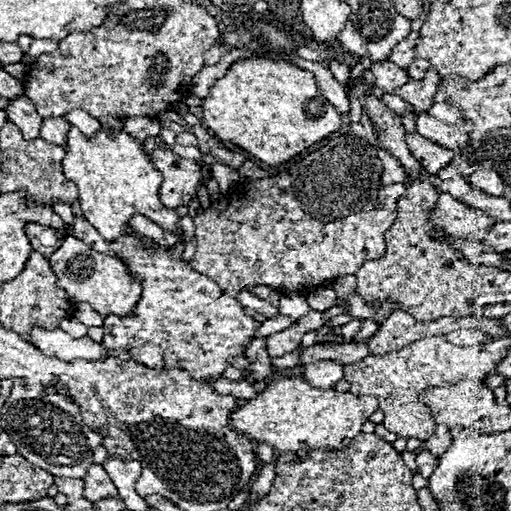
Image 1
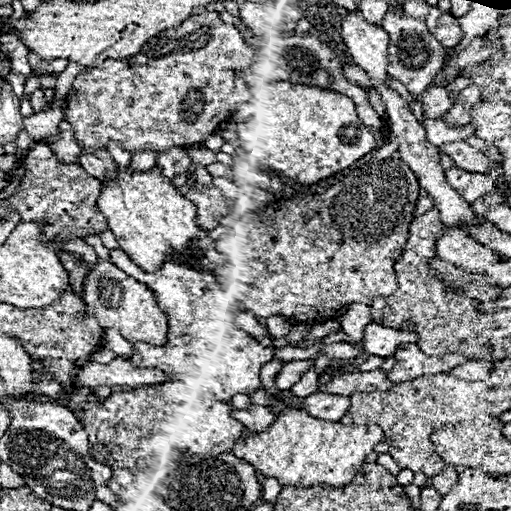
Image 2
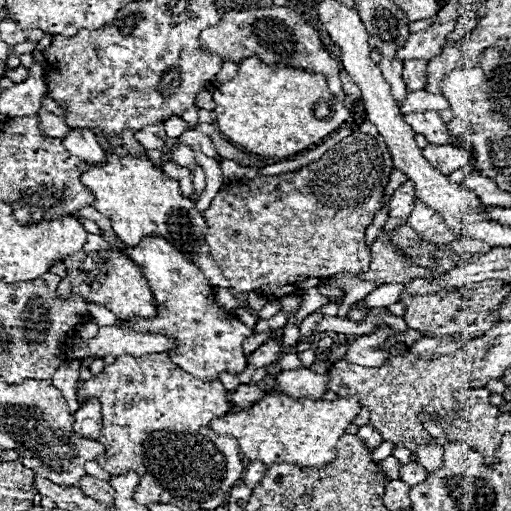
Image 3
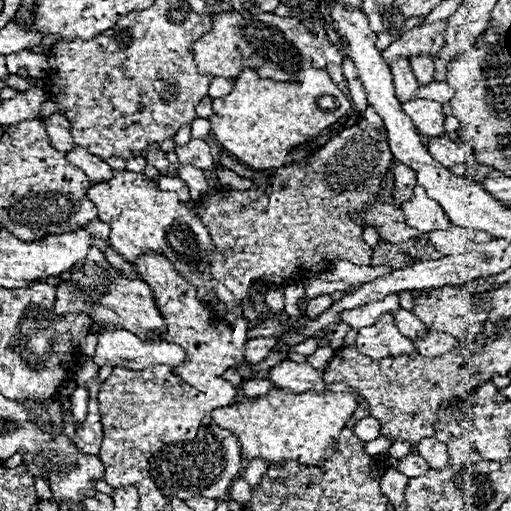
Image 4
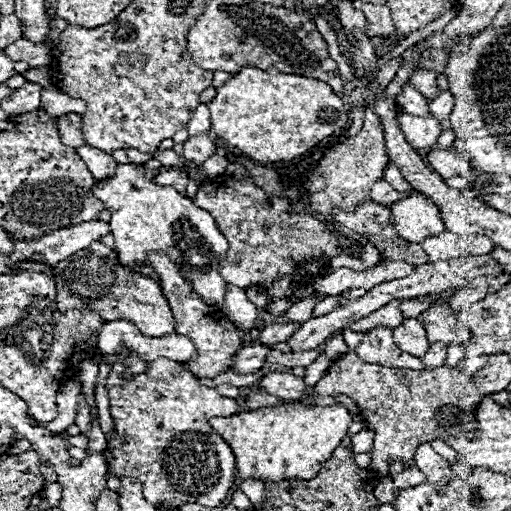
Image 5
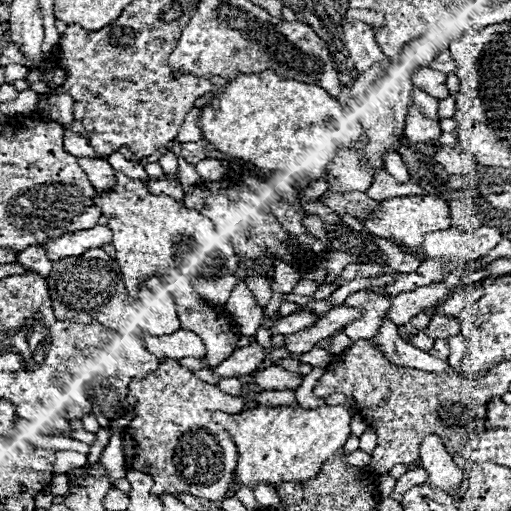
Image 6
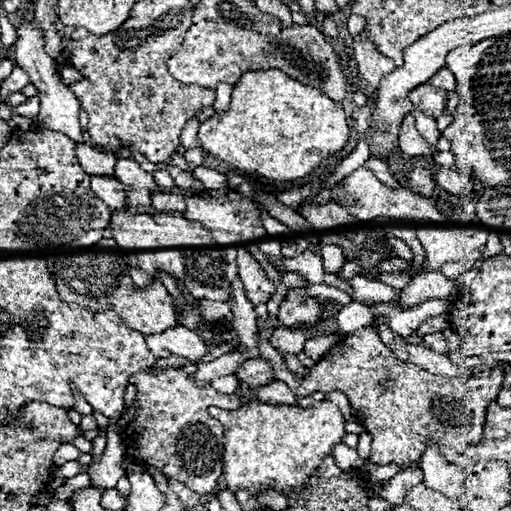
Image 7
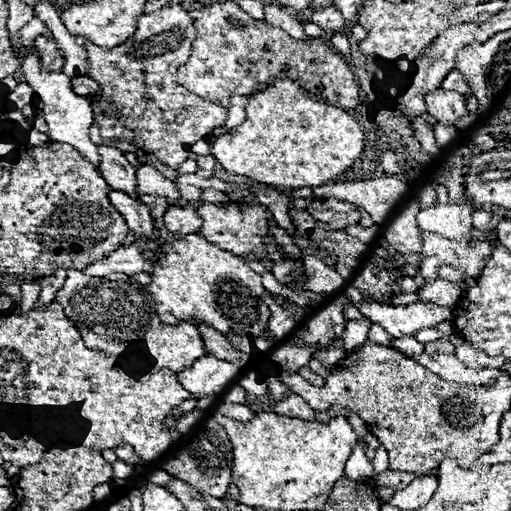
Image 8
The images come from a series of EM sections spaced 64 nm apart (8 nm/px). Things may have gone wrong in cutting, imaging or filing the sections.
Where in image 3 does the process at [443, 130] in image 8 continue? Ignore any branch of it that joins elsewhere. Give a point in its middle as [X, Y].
[387, 25]

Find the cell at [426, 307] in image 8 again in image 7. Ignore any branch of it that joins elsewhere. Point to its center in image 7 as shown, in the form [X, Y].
[403, 322]

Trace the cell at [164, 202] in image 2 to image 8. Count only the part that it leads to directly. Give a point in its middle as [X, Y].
[194, 280]

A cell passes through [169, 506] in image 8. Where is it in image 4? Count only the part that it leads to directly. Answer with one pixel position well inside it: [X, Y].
[126, 499]

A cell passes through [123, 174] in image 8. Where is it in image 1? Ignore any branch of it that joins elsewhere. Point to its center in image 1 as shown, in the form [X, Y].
[22, 113]

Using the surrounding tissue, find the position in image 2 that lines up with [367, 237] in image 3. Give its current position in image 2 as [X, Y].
[389, 265]

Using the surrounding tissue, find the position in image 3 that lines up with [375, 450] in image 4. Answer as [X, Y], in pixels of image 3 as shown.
[373, 459]

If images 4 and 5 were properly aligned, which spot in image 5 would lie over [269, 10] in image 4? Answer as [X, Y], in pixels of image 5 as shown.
[271, 1]

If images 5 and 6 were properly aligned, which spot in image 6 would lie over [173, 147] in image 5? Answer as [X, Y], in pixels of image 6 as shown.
[169, 151]

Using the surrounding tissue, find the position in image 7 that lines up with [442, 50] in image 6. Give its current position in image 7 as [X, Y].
[439, 64]

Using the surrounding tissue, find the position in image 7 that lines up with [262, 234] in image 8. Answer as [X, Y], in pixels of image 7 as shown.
[242, 227]

